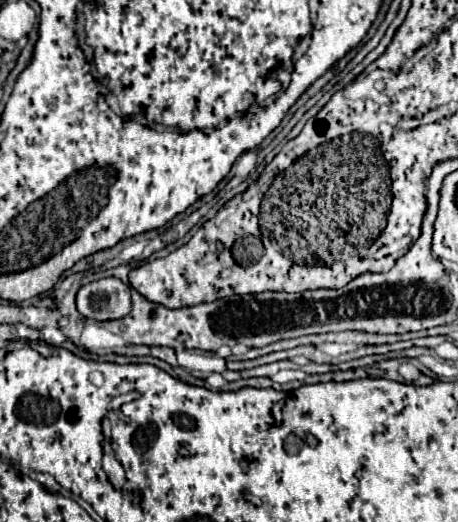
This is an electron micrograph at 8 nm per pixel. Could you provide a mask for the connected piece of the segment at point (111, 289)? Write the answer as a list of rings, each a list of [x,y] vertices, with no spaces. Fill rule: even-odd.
[[[117,277],[87,283],[77,293],[77,311],[98,322],[123,319],[131,311],[129,287]]]

